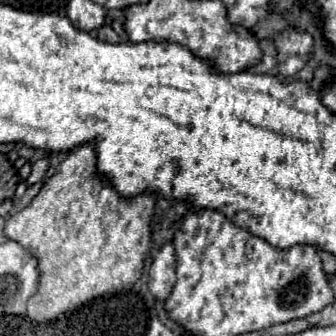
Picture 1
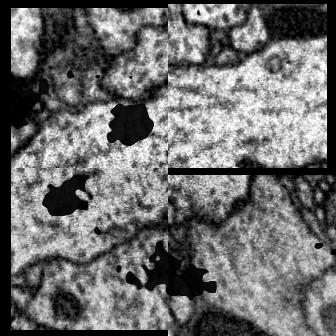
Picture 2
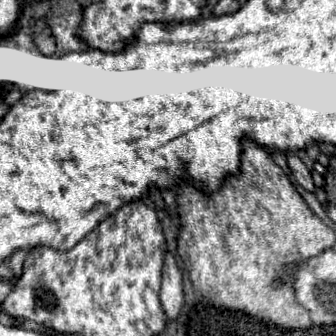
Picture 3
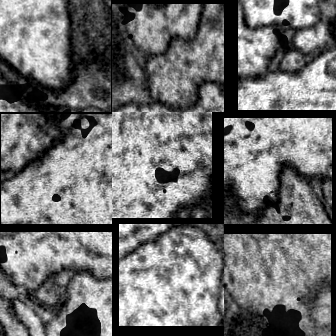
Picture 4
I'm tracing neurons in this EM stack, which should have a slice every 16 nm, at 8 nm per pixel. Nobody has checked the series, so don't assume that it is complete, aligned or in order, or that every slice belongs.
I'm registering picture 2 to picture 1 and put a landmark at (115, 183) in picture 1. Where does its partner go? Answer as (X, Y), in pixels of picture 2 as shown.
(228, 211)

